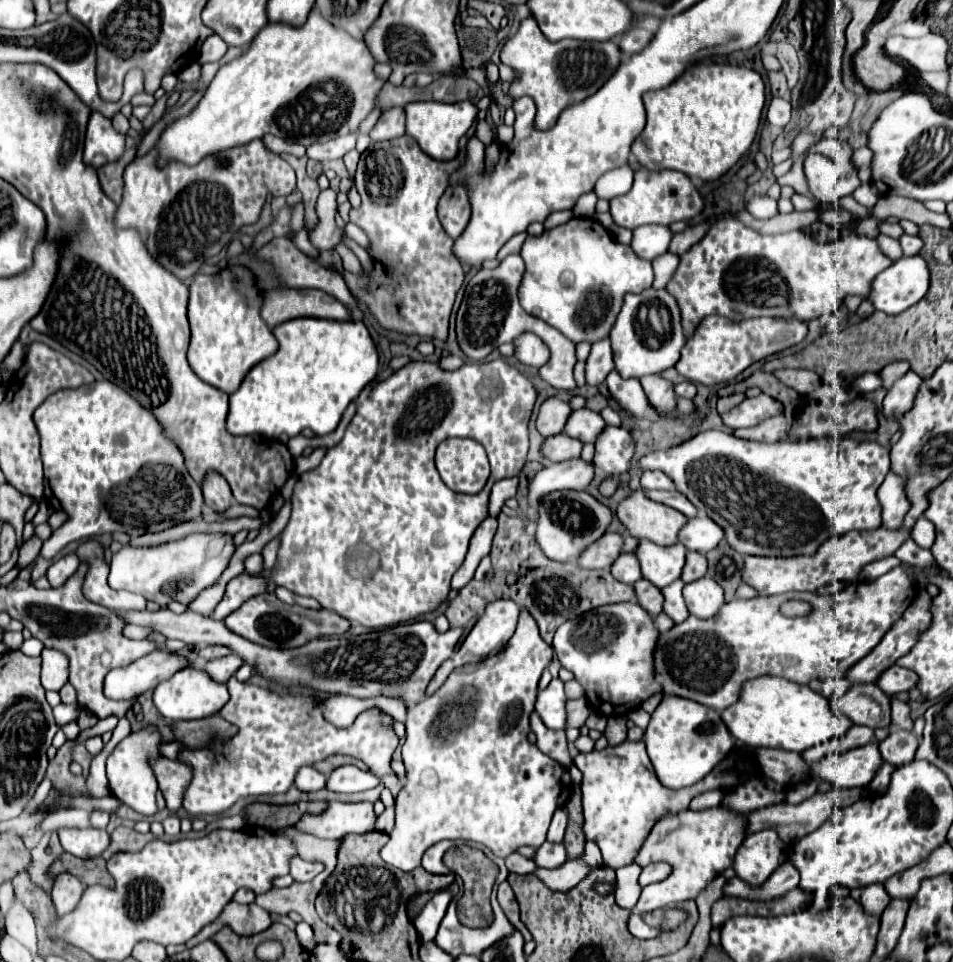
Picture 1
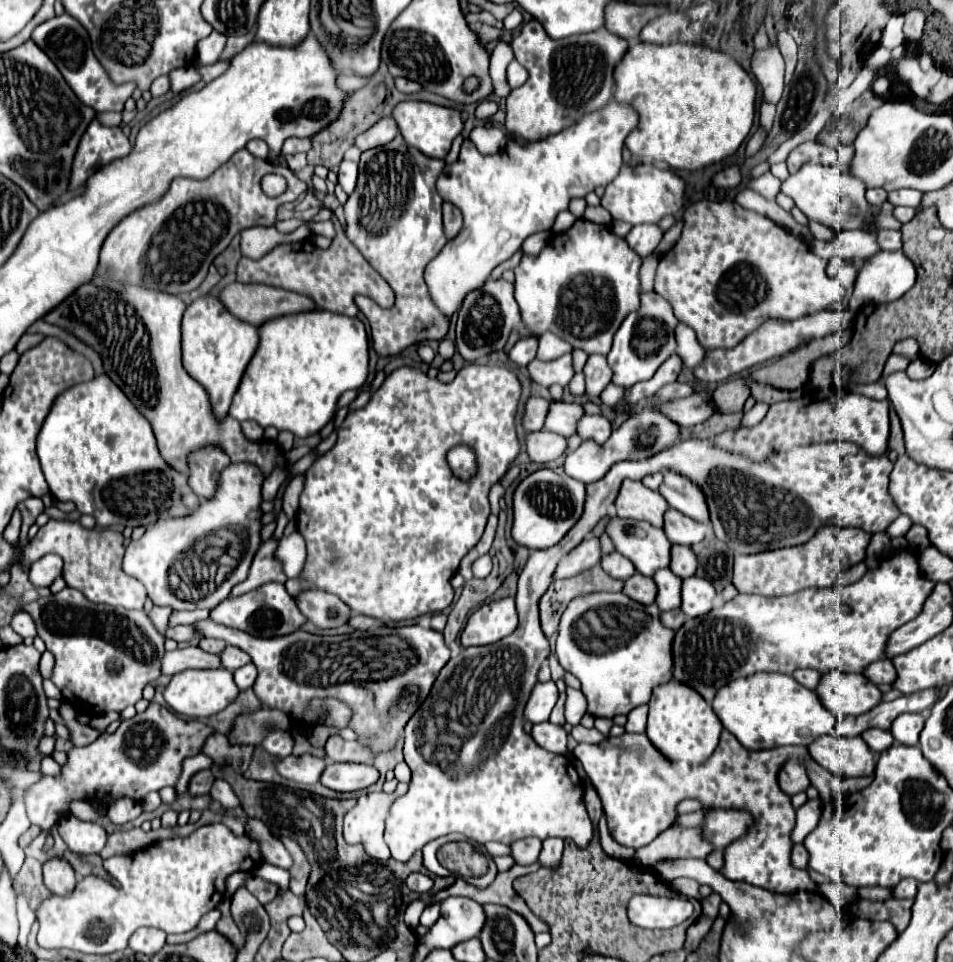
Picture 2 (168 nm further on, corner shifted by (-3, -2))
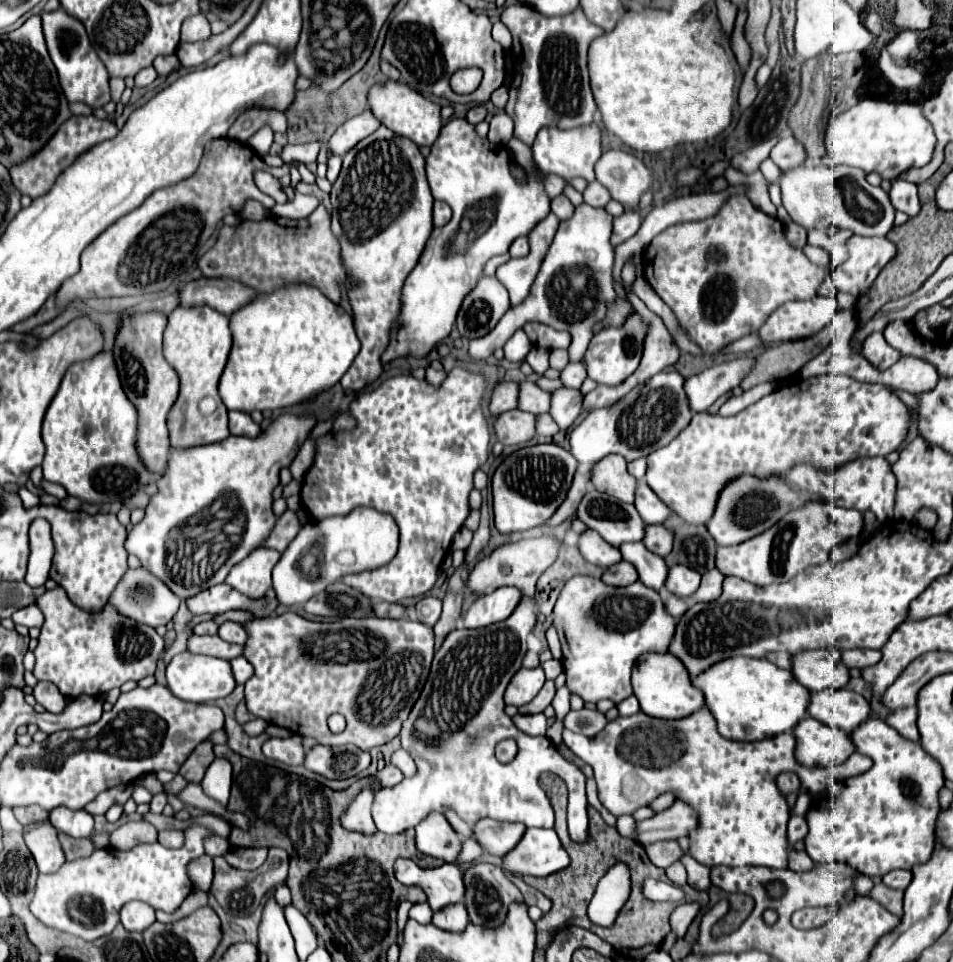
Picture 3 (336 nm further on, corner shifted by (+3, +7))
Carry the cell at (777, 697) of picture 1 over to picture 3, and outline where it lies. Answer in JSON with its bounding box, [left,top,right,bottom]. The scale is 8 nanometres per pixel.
[693,657,811,741]

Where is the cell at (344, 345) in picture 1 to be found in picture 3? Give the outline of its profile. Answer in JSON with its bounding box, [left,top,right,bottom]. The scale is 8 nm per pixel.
[219,285,359,413]

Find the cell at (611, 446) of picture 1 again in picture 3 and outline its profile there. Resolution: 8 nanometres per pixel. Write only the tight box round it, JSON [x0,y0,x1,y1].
[551,389,583,429]

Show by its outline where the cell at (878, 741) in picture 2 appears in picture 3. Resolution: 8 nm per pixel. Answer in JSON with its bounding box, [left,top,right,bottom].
[809,689,871,733]

